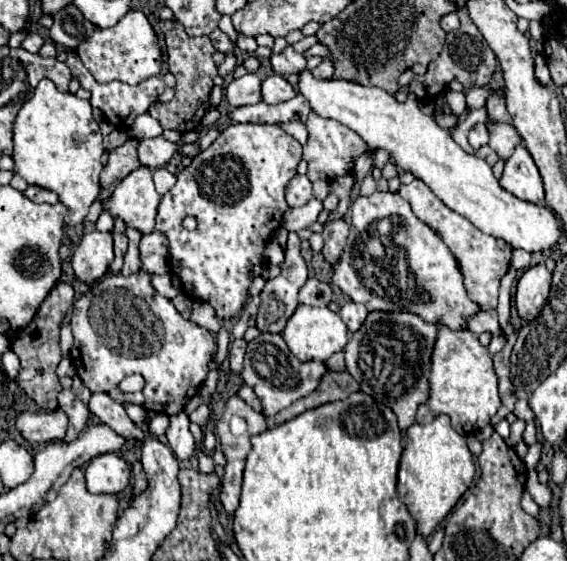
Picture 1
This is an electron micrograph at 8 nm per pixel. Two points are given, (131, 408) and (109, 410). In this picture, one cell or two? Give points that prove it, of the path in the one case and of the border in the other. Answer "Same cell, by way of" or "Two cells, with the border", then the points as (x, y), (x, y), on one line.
Two cells, with the border (124, 404), (124, 408), (127, 412), (127, 415), (143, 431), (148, 432)

